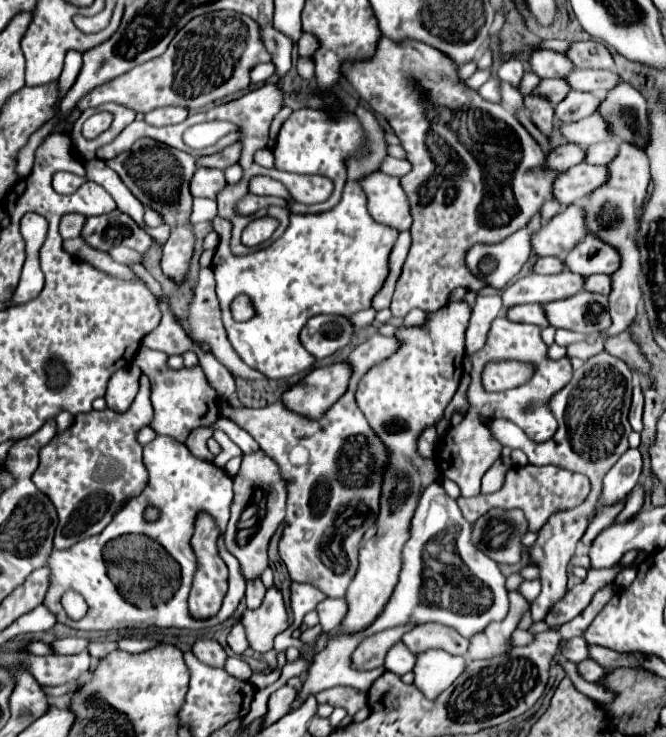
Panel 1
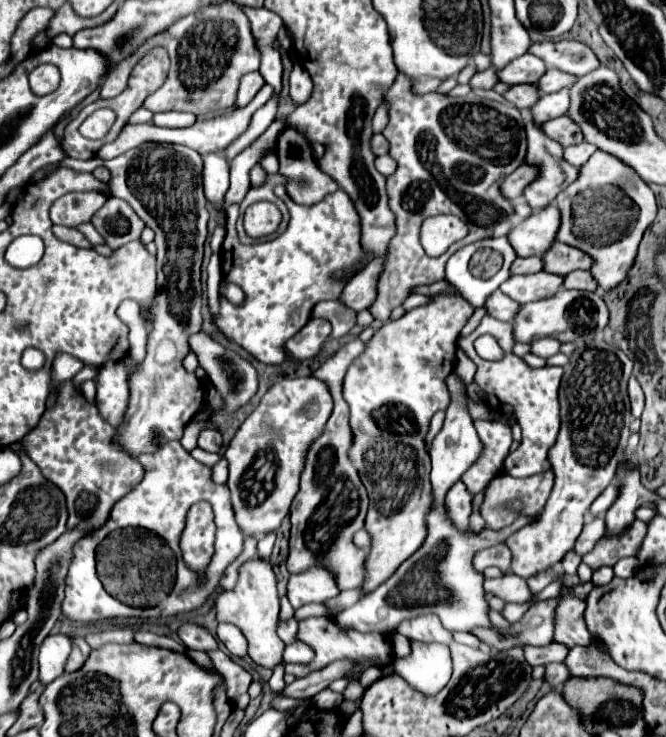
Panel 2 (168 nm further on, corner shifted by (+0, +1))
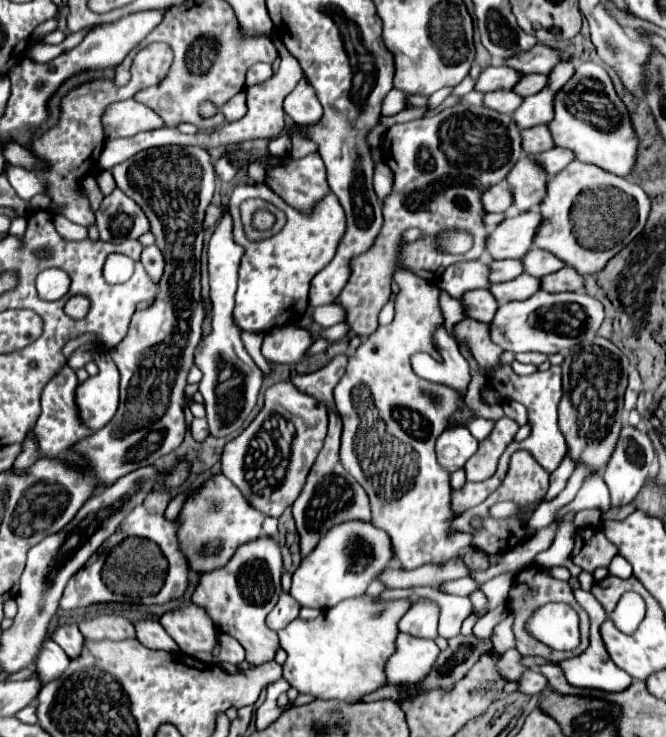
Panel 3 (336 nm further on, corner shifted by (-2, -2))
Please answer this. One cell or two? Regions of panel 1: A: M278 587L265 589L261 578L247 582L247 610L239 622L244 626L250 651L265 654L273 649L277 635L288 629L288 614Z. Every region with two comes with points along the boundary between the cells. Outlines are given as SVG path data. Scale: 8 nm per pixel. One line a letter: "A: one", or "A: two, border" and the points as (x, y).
A: two, border (267, 589), (260, 604), (256, 608), (247, 609)

